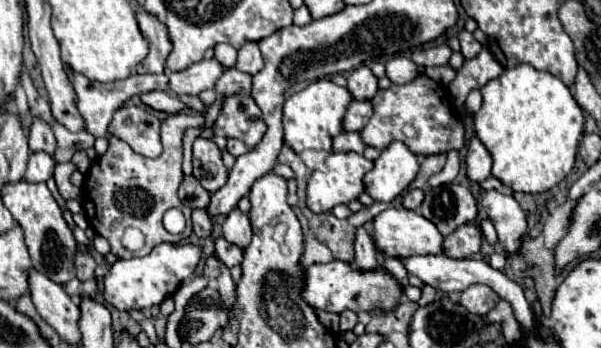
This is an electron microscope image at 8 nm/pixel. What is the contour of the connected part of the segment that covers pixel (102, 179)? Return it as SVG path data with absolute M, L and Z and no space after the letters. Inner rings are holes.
M173 114L167 116L161 124L161 142L163 142L163 152L157 158L145 158L137 152L131 150L131 146L115 136L109 138L109 150L99 156L97 160L91 162L89 172L85 172L85 182L81 186L81 200L83 200L83 210L89 226L101 234L103 238L109 240L111 252L117 258L135 258L135 256L145 256L151 252L151 248L159 242L181 242L189 238L191 234L191 210L183 206L177 198L177 188L183 180L183 170L181 170L181 160L183 160L183 130L187 126L205 126L205 114ZM169 208L179 208L185 214L187 228L181 234L169 234L161 218ZM125 228L139 228L145 234L145 246L137 252L129 252L123 248L121 238Z

